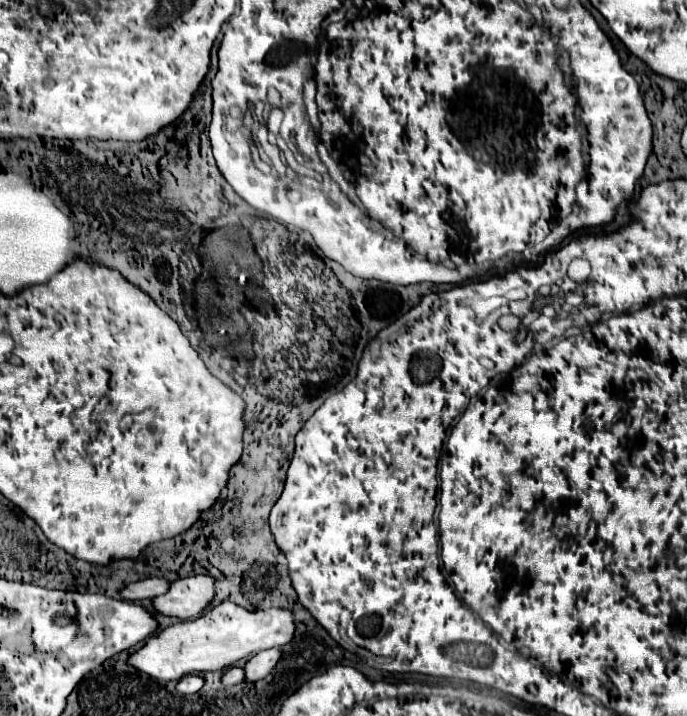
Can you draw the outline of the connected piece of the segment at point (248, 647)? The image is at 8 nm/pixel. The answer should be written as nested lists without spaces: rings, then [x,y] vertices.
[[[221,602],[203,616],[177,622],[149,638],[141,650],[131,654],[129,664],[157,680],[179,680],[185,674],[219,670],[251,654],[255,656],[261,650],[285,646],[295,638],[295,630],[297,626],[291,610],[247,610],[233,602]]]

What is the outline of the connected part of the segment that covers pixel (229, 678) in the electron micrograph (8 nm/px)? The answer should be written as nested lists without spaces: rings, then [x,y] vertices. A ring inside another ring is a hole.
[[[233,666],[223,674],[223,684],[231,686],[231,684],[239,684],[245,682],[245,670],[241,666]]]

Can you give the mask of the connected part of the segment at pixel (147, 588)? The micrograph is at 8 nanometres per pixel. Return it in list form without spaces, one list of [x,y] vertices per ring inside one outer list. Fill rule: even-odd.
[[[147,578],[139,582],[131,582],[121,590],[121,596],[125,600],[145,600],[145,598],[157,598],[169,590],[171,582],[165,578]]]

